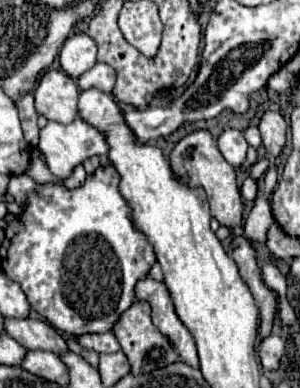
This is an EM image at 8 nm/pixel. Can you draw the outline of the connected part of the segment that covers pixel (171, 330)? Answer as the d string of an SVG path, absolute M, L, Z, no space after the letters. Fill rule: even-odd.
M145 277L137 283L135 291L137 291L137 299L149 299L151 309L153 309L155 327L171 341L179 359L191 365L193 369L197 369L199 357L195 349L195 339L189 333L189 329L179 321L165 283L155 281L153 277Z

